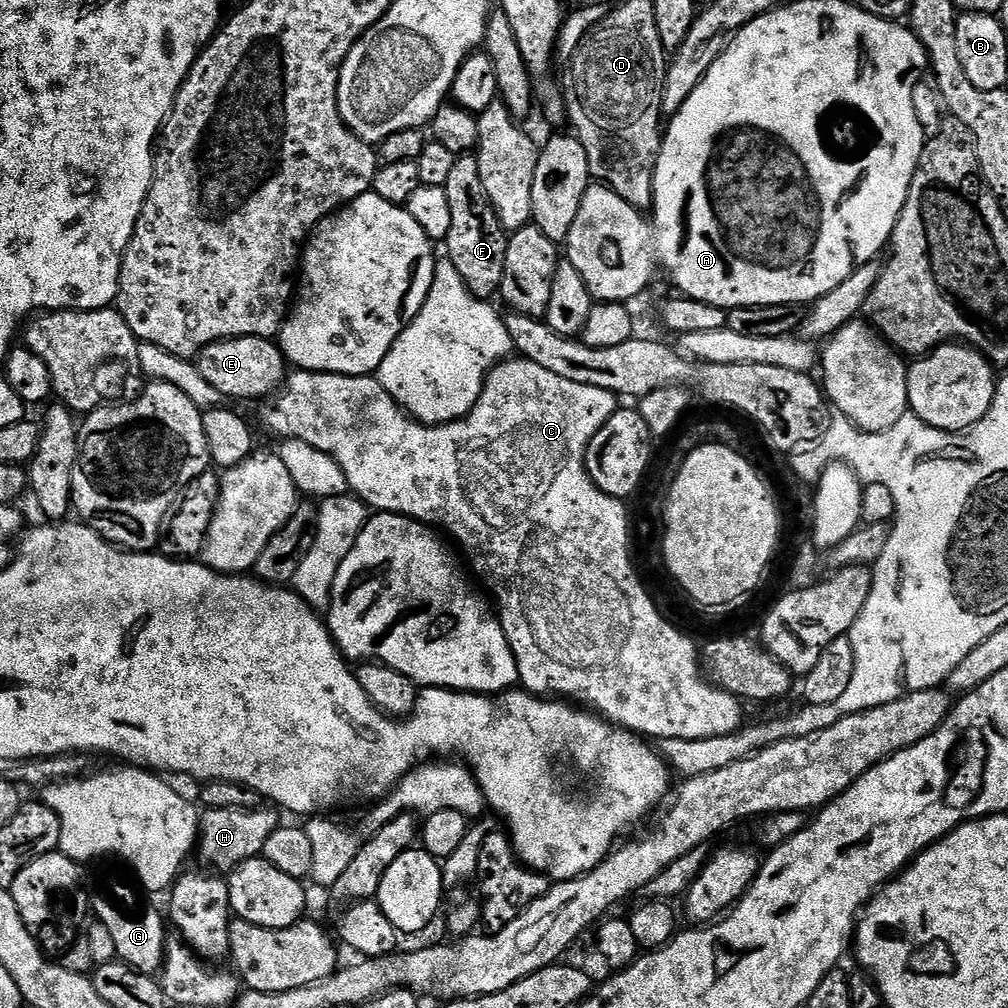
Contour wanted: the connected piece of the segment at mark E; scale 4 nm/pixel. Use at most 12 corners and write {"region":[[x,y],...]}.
{"region":[[239,336],[200,351],[196,369],[236,400],[281,391],[275,339]]}

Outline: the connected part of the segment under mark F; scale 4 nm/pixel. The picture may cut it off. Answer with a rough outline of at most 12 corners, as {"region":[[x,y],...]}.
{"region":[[475,155],[458,156],[446,258],[479,300],[500,291],[509,233]]}

